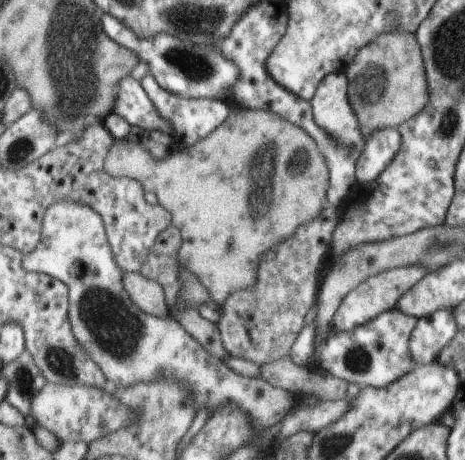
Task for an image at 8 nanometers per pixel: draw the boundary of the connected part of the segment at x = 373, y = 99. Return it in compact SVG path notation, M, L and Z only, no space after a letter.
M384 33L374 37L358 51L344 70L350 107L360 125L362 137L370 139L374 131L397 128L417 116L430 102L429 82L425 75L424 53L415 34Z

